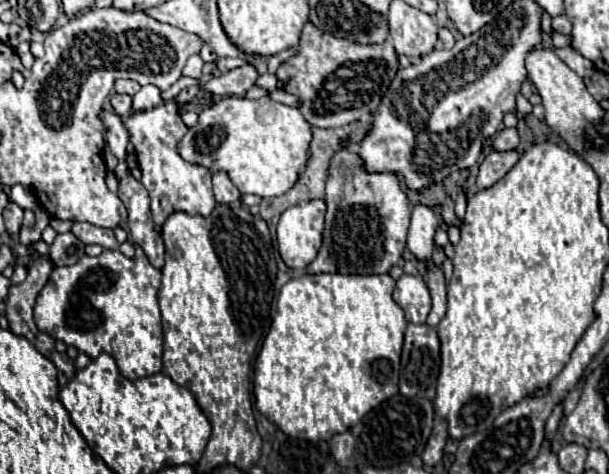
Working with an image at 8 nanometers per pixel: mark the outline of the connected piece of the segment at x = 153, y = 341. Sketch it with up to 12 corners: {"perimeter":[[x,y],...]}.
{"perimeter":[[143,249],[55,267],[39,331],[127,379],[161,371],[161,271]]}

